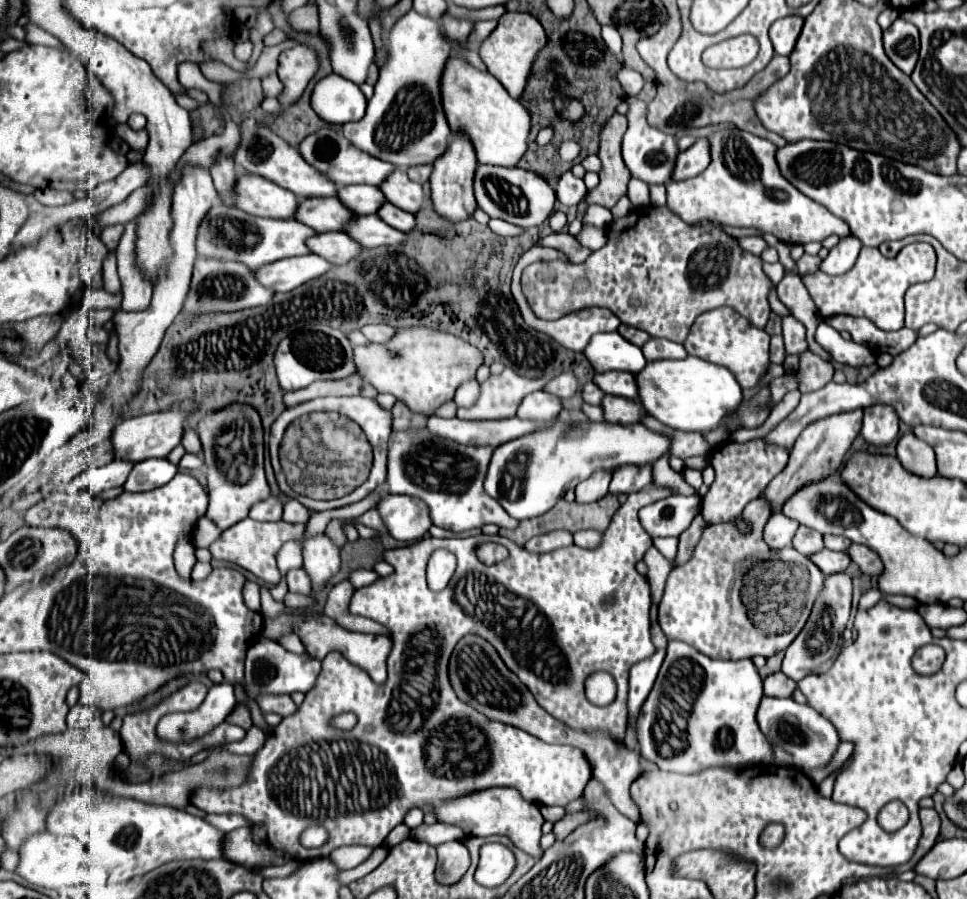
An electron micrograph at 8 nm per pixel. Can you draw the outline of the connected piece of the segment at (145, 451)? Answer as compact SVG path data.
M181 403L179 409L171 407L167 411L159 411L159 413L149 413L149 415L139 415L139 417L129 417L123 419L115 431L115 437L111 437L111 445L115 449L115 459L119 461L131 461L131 463L139 463L145 459L157 459L157 457L167 457L169 451L179 445L181 435L183 435L183 421L187 411L195 407L193 403Z

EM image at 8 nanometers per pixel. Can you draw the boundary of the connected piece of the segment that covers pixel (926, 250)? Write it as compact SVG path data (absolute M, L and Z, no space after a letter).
M911 243L899 251L897 257L887 259L879 249L863 247L855 269L841 277L829 277L821 271L803 277L803 283L815 301L819 315L829 319L833 315L867 317L883 331L897 331L903 327L903 295L909 285L929 281L935 275L935 251L929 243Z

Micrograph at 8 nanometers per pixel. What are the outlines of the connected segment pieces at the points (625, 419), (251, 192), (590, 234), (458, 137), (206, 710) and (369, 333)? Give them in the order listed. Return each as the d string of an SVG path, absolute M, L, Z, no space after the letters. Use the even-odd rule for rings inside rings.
M611 395L603 399L603 411L605 411L605 419L617 425L643 423L643 419L647 417L647 411L643 409L641 403L625 397L611 397Z
M239 175L237 207L257 217L293 219L299 207L299 199L295 193L261 175Z
M585 223L583 229L579 231L579 235L577 235L575 239L579 241L581 247L587 247L587 249L595 251L595 249L601 249L601 247L605 245L607 235L605 235L605 229L599 229L599 227L595 227L595 225L587 225L587 223Z
M453 131L447 151L435 161L433 173L431 173L431 199L433 199L433 209L439 215L451 221L461 221L471 217L471 213L477 207L477 201L473 197L475 167L477 167L477 157L475 157L475 147L471 145L471 139L463 131Z
M231 683L213 685L207 693L207 699L197 711L165 715L157 725L157 733L167 741L189 741L201 737L215 725L225 721L233 713L235 705L237 699Z
M377 323L377 325L365 325L361 329L365 333L365 337L373 343L383 343L383 341L389 341L393 335L395 335L395 327L391 325L385 325L385 323Z

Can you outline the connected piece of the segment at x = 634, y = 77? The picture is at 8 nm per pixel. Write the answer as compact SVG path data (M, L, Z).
M623 66L617 75L626 95L637 95L643 89L643 77L637 71Z

